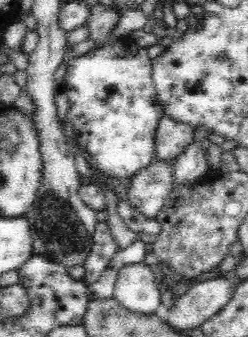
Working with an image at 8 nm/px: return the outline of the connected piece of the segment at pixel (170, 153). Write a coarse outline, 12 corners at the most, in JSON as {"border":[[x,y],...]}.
{"border":[[162,117],[153,158],[173,162],[192,142],[191,125]]}

